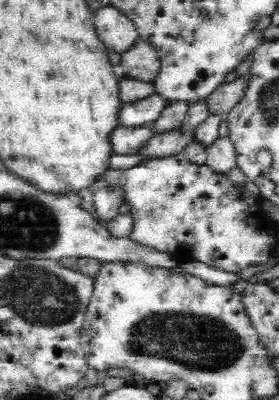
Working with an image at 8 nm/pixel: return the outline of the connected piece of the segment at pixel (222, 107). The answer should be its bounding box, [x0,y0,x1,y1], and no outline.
[206,71,252,114]

